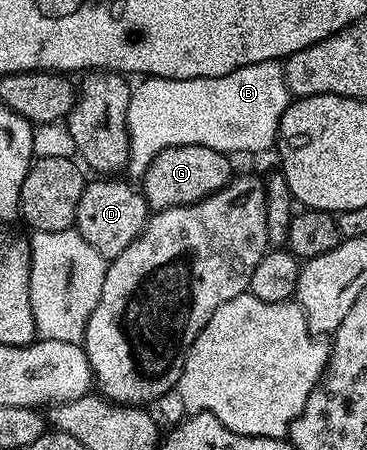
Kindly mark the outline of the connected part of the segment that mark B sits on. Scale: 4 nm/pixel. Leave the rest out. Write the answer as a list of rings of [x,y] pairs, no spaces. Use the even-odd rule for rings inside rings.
[[[265,61],[264,63],[252,63],[248,67],[240,67],[228,75],[219,77],[197,77],[196,79],[168,79],[167,77],[146,77],[139,85],[133,86],[126,112],[126,130],[130,136],[130,163],[128,173],[134,176],[134,179],[141,178],[142,174],[150,168],[150,165],[165,151],[168,147],[180,147],[181,145],[199,145],[200,147],[212,147],[212,151],[220,151],[227,155],[234,153],[262,153],[265,149],[273,150],[276,145],[278,135],[278,124],[284,115],[284,111],[290,105],[292,94],[290,88],[286,86],[286,71],[279,62]]]

